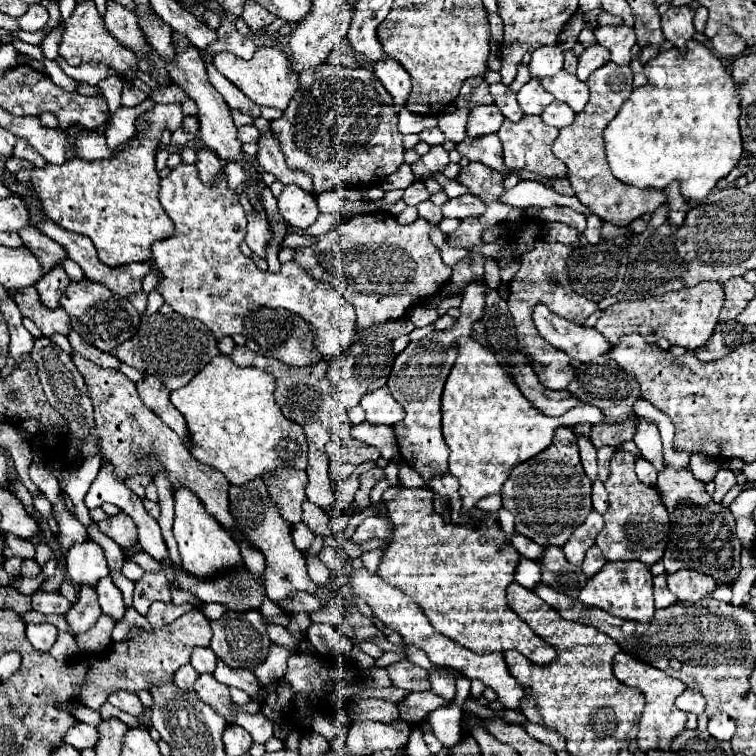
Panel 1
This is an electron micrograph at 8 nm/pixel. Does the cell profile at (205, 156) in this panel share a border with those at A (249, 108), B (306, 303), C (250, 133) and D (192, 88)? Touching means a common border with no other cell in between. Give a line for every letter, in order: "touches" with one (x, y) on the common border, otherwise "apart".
A: apart
B: touches (201, 179)
C: apart
D: touches (215, 153)

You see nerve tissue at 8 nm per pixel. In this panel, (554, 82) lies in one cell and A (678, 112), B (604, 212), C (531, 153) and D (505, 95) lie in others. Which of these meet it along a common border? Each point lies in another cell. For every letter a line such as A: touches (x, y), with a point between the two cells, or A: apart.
A: apart
B: touches (588, 98)
C: apart
D: apart

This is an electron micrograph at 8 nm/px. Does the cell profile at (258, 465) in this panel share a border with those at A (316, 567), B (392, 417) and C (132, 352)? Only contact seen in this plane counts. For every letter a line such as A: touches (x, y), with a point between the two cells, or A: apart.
A: apart
B: apart
C: touches (195, 373)

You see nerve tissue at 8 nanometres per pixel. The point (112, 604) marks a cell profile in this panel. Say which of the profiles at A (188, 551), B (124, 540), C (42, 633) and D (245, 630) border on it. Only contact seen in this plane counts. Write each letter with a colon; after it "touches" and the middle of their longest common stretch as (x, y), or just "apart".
A: apart
B: apart
C: apart
D: apart

